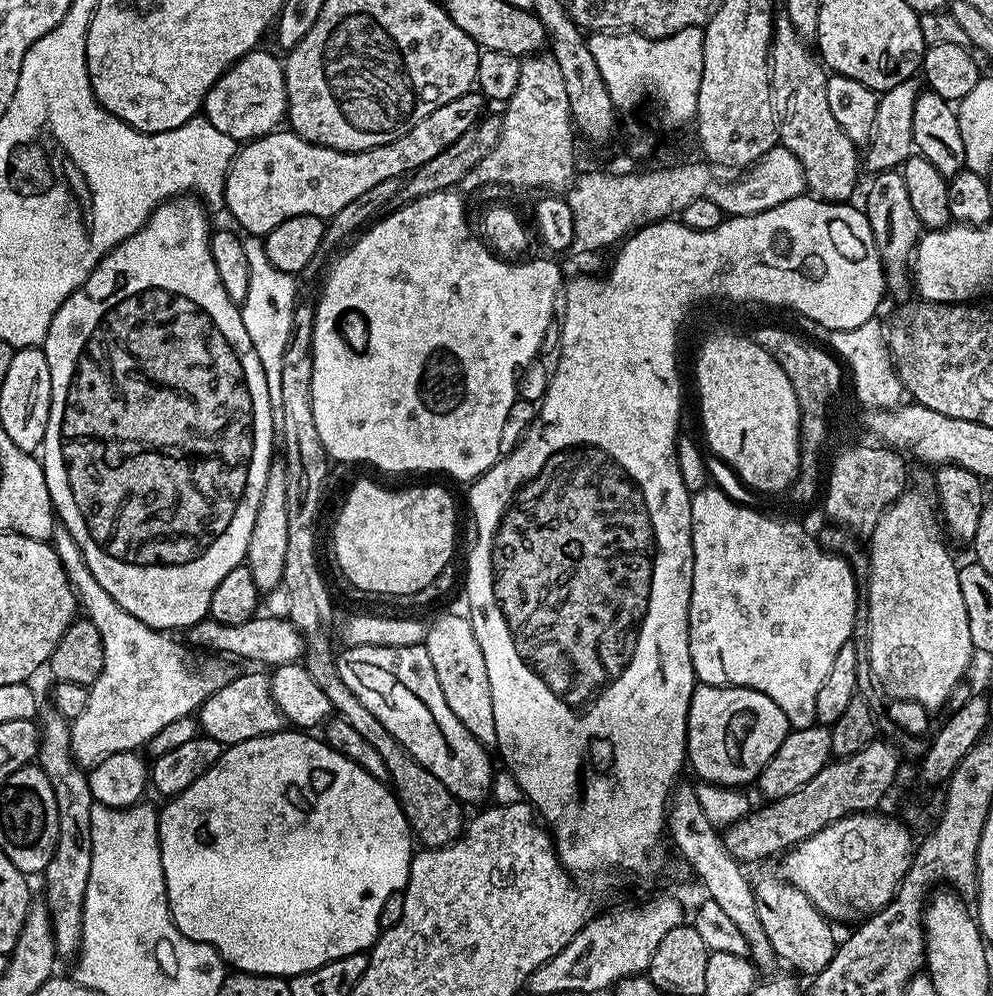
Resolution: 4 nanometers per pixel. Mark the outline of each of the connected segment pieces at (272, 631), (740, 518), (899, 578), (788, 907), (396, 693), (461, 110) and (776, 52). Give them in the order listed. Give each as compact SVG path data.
M257 614L238 626L226 626L217 620L205 618L190 626L186 630L186 636L189 640L187 643L193 649L209 648L212 652L225 652L228 656L237 656L240 660L253 660L256 663L253 665L267 666L269 669L297 663L306 652L306 638L283 615Z
M709 486L700 492L691 493L692 497L692 549L694 550L694 578L690 594L690 610L688 611L688 645L690 658L696 671L696 679L702 684L722 684L730 688L749 688L758 690L776 703L778 710L786 714L789 725L796 720L808 720L816 723L814 705L818 699L818 690L822 690L822 682L826 682L826 674L830 674L830 665L842 646L849 643L856 625L856 579L848 562L829 552L825 552L815 539L800 524L787 524L784 520L771 520L752 508L743 508L735 504L724 492L715 486Z
M905 490L885 510L882 518L878 518L878 526L874 526L871 537L866 544L870 558L870 566L868 567L868 668L884 683L884 688L890 695L897 696L900 700L913 700L914 703L921 704L924 708L940 708L951 698L952 691L959 686L960 679L967 674L968 667L972 664L972 656L974 657L974 649L970 642L970 622L966 618L966 606L962 603L962 586L958 586L960 568L952 561L947 546L940 541L942 530L938 525L938 518L930 500L930 505L928 505L926 497L919 496L918 493L912 491Z
M783 875L760 876L752 880L754 902L758 906L758 922L762 922L762 930L766 930L766 938L770 938L770 946L776 948L777 957L789 964L796 974L805 972L808 978L821 972L836 952L838 936L832 933L833 921L819 912L789 880Z
M415 644L409 648L387 648L386 646L352 646L347 649L349 652L339 653L338 665L342 680L346 686L354 692L354 695L366 706L370 713L378 718L378 722L382 722L382 726L386 726L386 730L390 730L390 734L394 734L394 738L401 746L409 752L418 763L426 770L430 770L430 774L434 774L434 778L438 778L438 782L442 782L442 786L446 786L446 790L450 790L450 794L454 794L456 799L465 805L476 804L479 800L487 801L492 790L492 777L494 775L494 767L492 768L492 760L488 757L489 749L480 744L478 738L470 734L466 726L462 722L458 722L458 718L454 718L454 710L450 710L450 706L446 706L446 698L442 694L442 686L438 686L438 674L434 674L434 665L430 662L430 654L425 650L423 644Z
M473 90L462 98L454 98L454 102L446 102L446 106L438 106L434 114L430 114L418 126L406 130L402 138L394 138L394 142L386 142L386 146L374 146L365 152L339 152L321 144L311 144L303 140L291 130L277 130L267 136L245 143L237 151L232 164L228 167L228 177L224 183L224 206L227 215L232 215L245 229L245 233L261 238L267 236L274 226L286 222L286 218L294 218L298 214L314 214L331 218L342 210L342 206L350 206L354 198L362 198L366 190L386 182L386 178L404 178L418 170L430 158L442 154L450 142L454 142L470 126L474 126L482 115L482 97L479 91Z
M780 14L775 17L774 27L772 29L772 45L768 47L768 85L772 91L772 109L776 115L776 134L782 147L786 150L790 150L794 154L794 158L798 158L798 162L802 164L804 187L811 195L815 196L818 200L848 202L853 199L852 191L856 188L856 168L858 172L858 165L861 163L862 156L858 151L857 141L846 138L846 130L842 130L842 126L838 126L833 112L830 111L830 102L826 99L826 82L828 81L829 73L826 71L825 65L814 55L813 49L811 47L808 49L808 47L809 45L801 39L800 35L794 30L794 26L788 16Z

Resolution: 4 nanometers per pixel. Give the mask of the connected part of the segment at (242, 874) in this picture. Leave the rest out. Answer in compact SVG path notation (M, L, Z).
M281 730L269 736L250 738L246 742L227 745L224 753L186 790L171 797L163 809L159 809L160 853L163 874L166 878L166 894L174 926L182 930L186 938L210 946L224 959L229 969L249 972L255 976L279 976L291 978L318 970L326 962L346 958L350 954L368 952L382 931L380 915L392 895L403 893L408 884L408 875L414 855L414 833L408 826L408 819L400 809L400 801L385 781L376 780L366 770L362 770L350 758L338 754L323 739L314 737L304 730Z

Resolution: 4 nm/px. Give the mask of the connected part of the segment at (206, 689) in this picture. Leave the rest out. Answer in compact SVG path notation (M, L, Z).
M63 526L57 527L52 533L50 543L66 570L68 581L76 592L83 615L94 626L94 630L98 630L98 636L102 638L104 654L102 670L88 688L86 710L82 710L82 714L78 714L78 718L71 721L72 755L77 765L95 766L98 762L110 758L110 754L143 749L148 740L154 738L154 734L158 734L158 730L170 726L174 718L193 715L204 705L206 698L210 698L210 694L222 690L222 686L226 686L226 682L232 680L233 669L228 669L224 664L195 664L194 661L188 660L189 649L183 643L175 644L168 637L171 635L167 631L146 626L146 622L122 610L122 606L118 606L118 602L114 602L114 598L110 598L106 590L102 590L98 578L94 578L90 566L84 561L78 542L74 542L72 535Z

